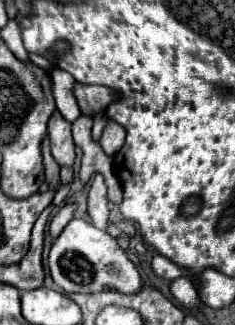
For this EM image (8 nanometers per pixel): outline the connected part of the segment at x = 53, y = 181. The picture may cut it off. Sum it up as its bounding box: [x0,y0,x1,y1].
[43,139,59,189]

